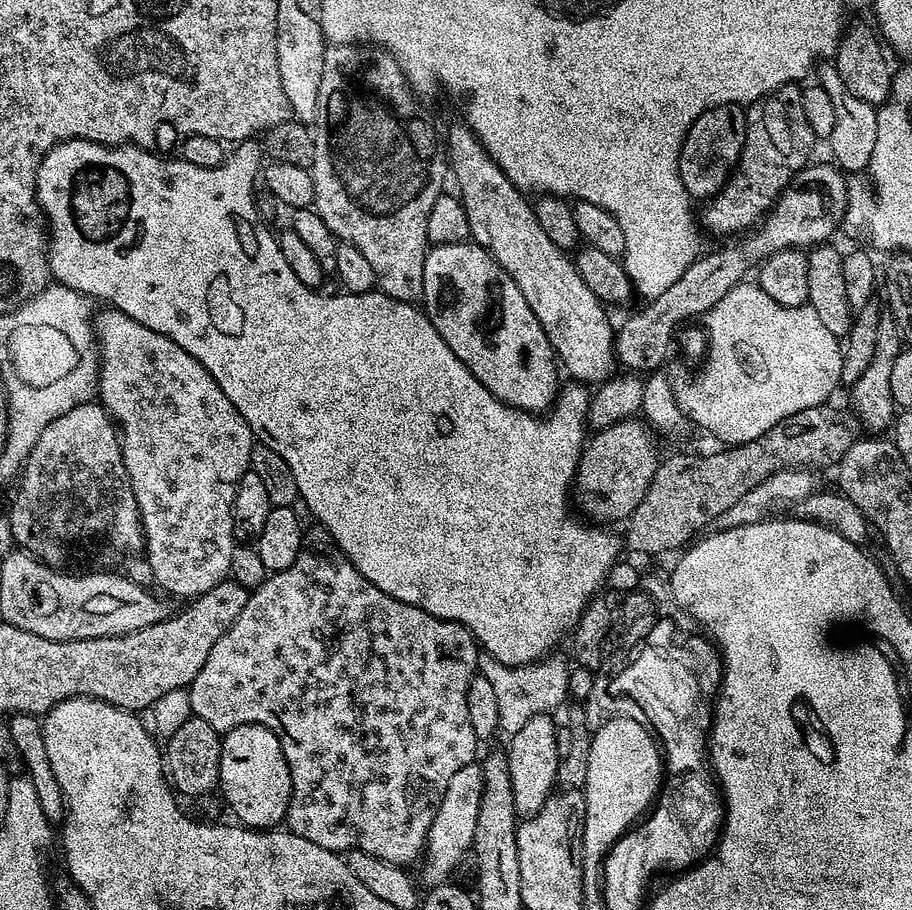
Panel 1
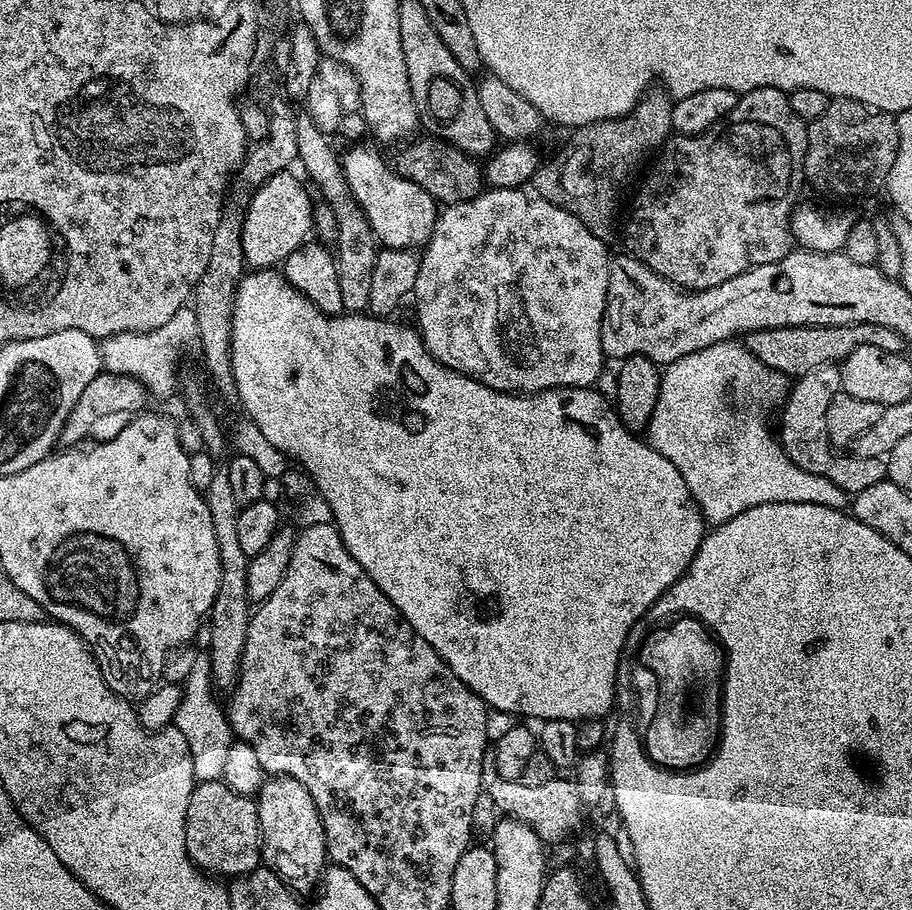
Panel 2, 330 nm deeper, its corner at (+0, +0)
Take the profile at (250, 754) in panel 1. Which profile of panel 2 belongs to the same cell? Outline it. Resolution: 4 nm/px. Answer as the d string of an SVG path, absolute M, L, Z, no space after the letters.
M272 774L263 781L254 796L260 823L260 858L263 867L275 872L293 889L319 885L328 860L328 847L324 841L322 818L310 790L292 776Z

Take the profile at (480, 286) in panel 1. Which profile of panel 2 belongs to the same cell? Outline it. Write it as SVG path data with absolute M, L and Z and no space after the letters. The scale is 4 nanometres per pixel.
M352 148L342 156L345 182L364 212L377 241L385 248L419 249L427 245L438 215L438 203L420 185L402 178L376 152Z

